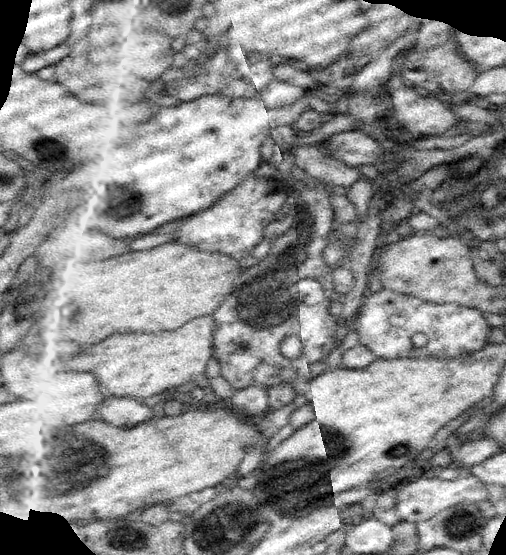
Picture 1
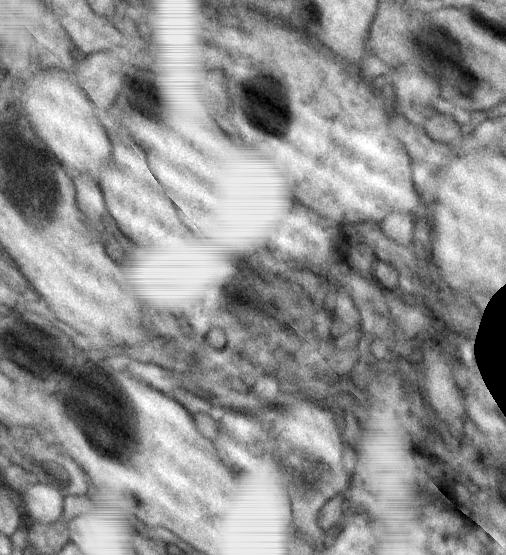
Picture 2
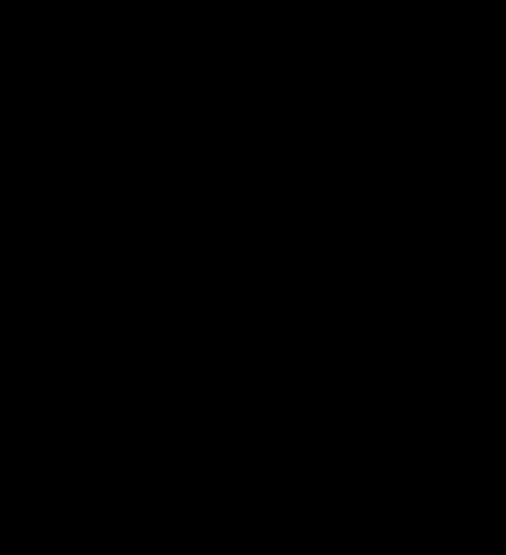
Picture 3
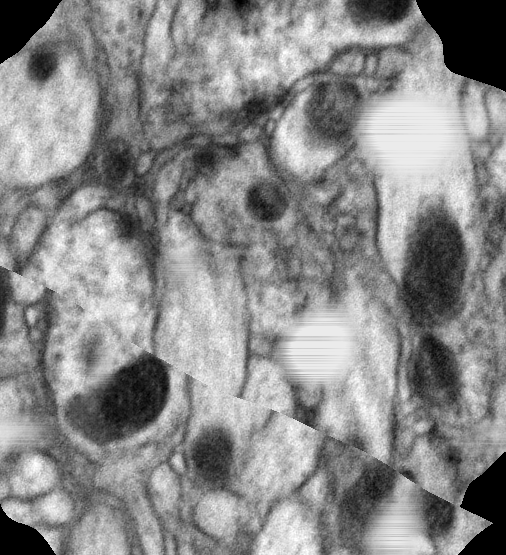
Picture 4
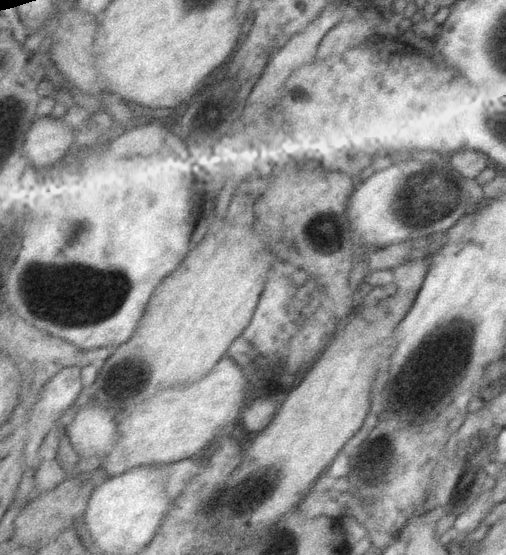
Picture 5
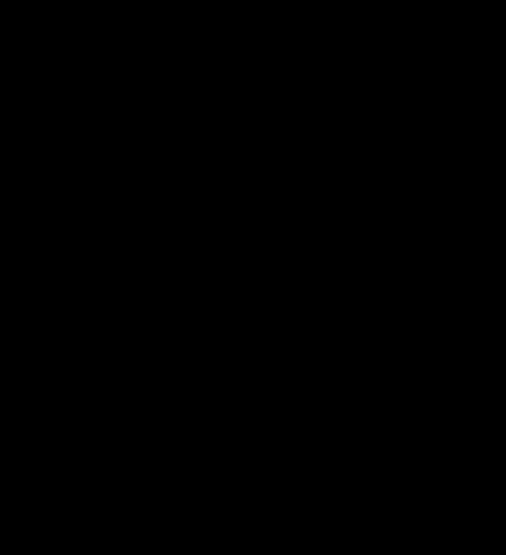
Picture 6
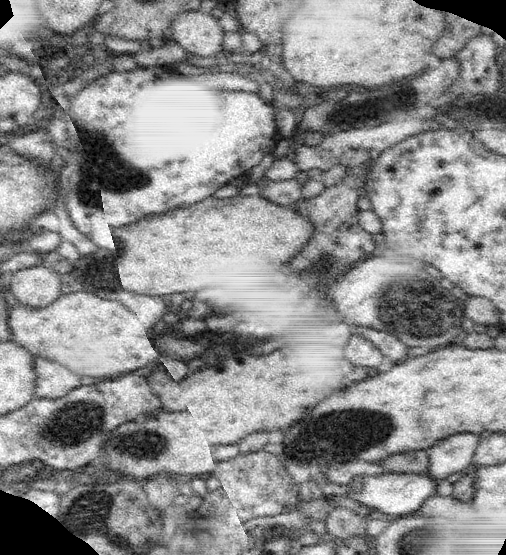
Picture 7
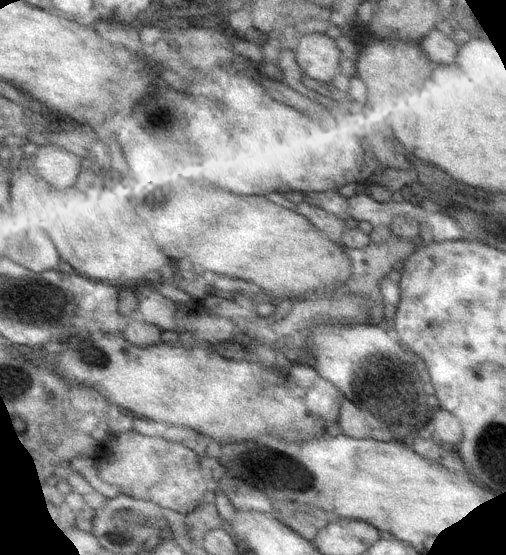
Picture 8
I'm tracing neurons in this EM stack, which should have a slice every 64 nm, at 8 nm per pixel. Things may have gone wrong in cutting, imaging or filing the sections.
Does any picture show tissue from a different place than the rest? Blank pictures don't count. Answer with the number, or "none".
none

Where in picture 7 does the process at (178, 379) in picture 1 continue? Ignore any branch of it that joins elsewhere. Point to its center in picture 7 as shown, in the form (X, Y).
(93, 337)

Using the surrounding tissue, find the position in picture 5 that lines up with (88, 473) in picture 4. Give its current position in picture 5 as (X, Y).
(7, 334)

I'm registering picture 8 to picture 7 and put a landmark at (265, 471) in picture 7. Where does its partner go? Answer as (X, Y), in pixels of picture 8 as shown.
(178, 464)

